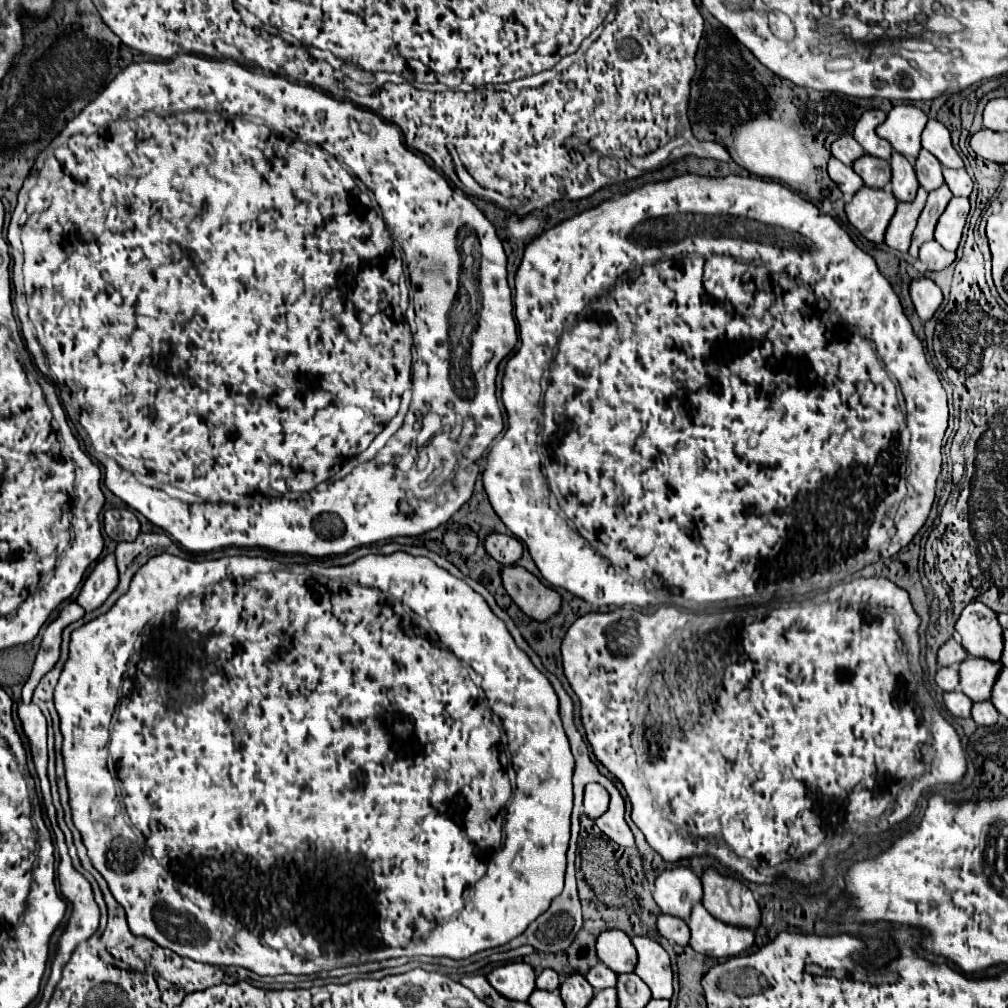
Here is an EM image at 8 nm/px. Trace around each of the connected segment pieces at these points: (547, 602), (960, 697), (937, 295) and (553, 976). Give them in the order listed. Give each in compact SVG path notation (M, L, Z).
M504 566L500 570L502 584L516 606L534 620L548 620L560 610L560 596L552 588L544 586L534 574L522 566Z
M946 692L944 696L944 706L946 710L952 714L952 716L958 716L958 718L970 718L970 710L972 710L972 700L966 696L966 694L960 694L960 692Z
M928 278L912 280L910 296L920 320L930 320L942 304L942 290Z
M542 970L536 978L536 988L538 990L554 992L554 990L558 990L558 986L560 986L560 980L558 980L558 974L554 970Z

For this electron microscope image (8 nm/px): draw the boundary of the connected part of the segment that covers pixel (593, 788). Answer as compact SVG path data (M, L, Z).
M586 784L584 788L584 812L590 818L600 818L608 808L608 792L600 784Z

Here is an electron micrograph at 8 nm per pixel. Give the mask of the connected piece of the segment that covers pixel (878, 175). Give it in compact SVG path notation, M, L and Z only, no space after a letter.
M864 154L854 162L854 172L870 188L884 188L890 182L890 164L886 160L872 158L870 154Z

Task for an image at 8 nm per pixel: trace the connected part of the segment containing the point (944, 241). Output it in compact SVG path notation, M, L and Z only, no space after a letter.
M952 198L948 208L938 220L936 226L936 242L946 250L956 250L962 238L962 228L966 224L970 212L968 198Z

